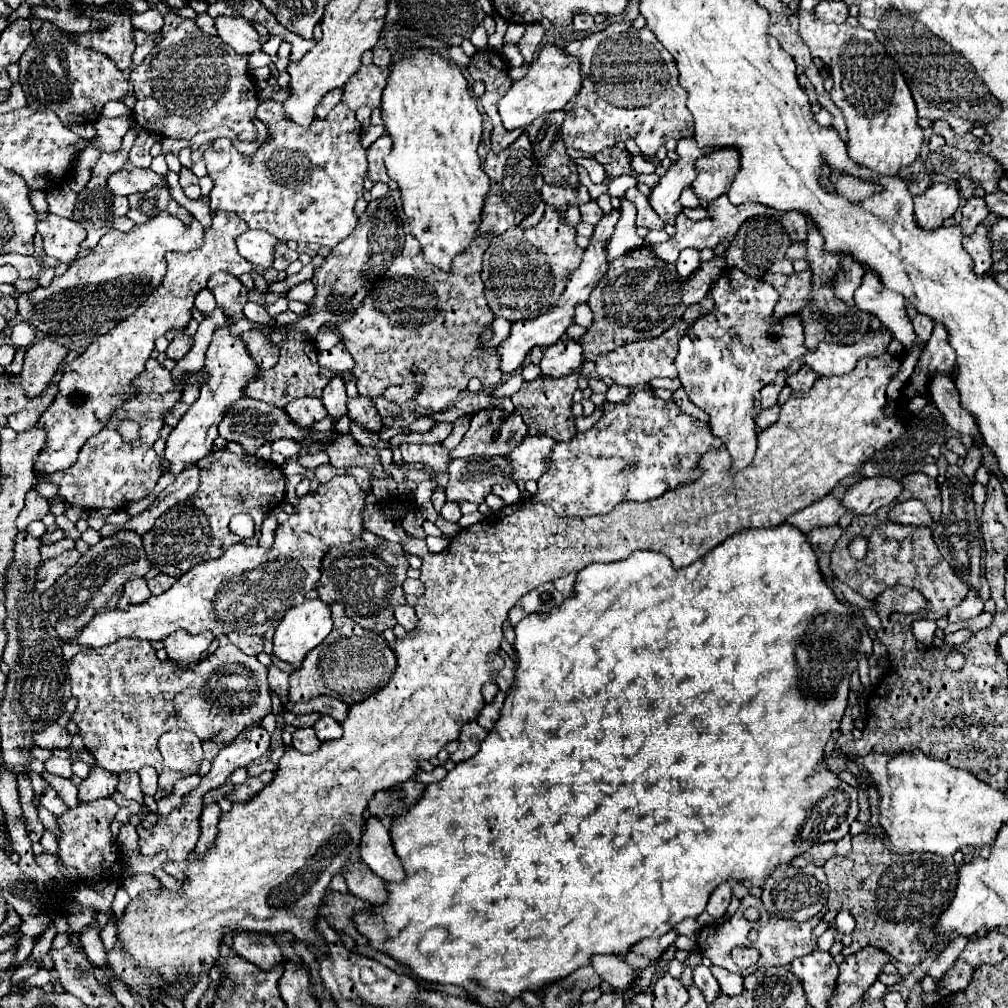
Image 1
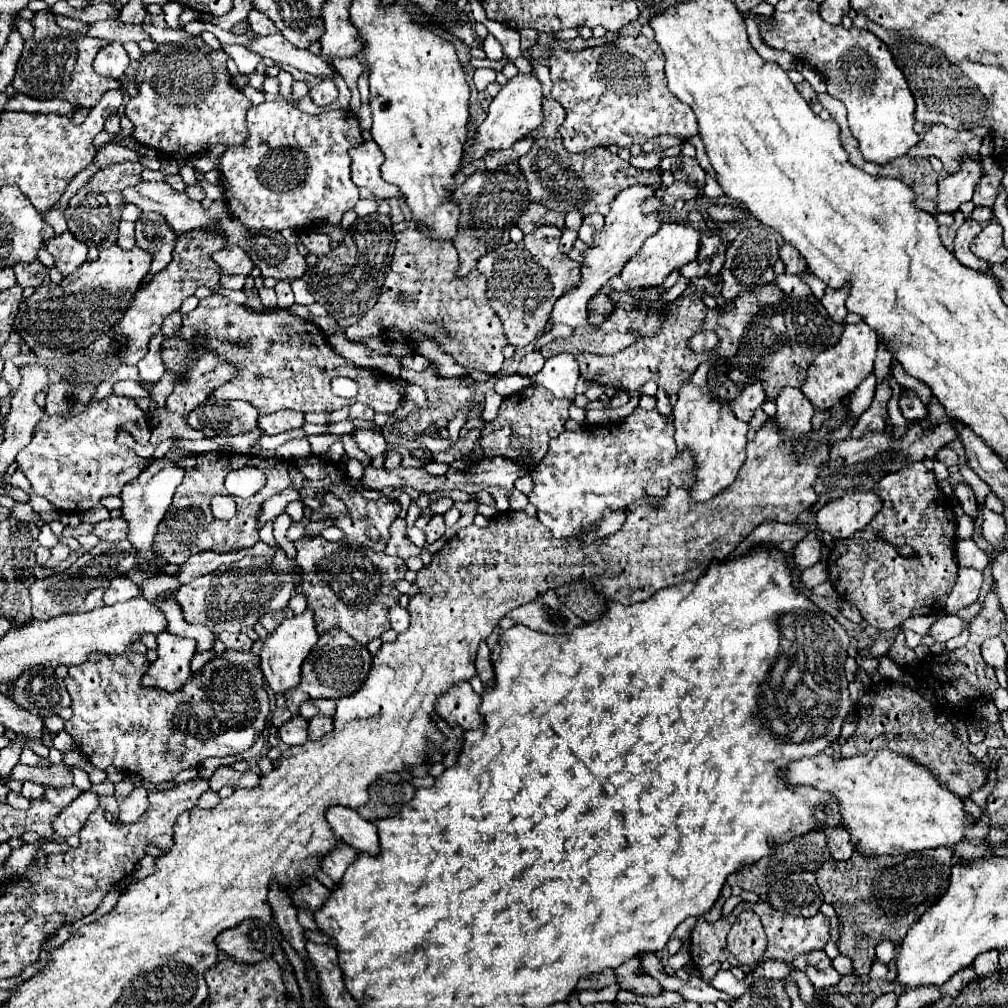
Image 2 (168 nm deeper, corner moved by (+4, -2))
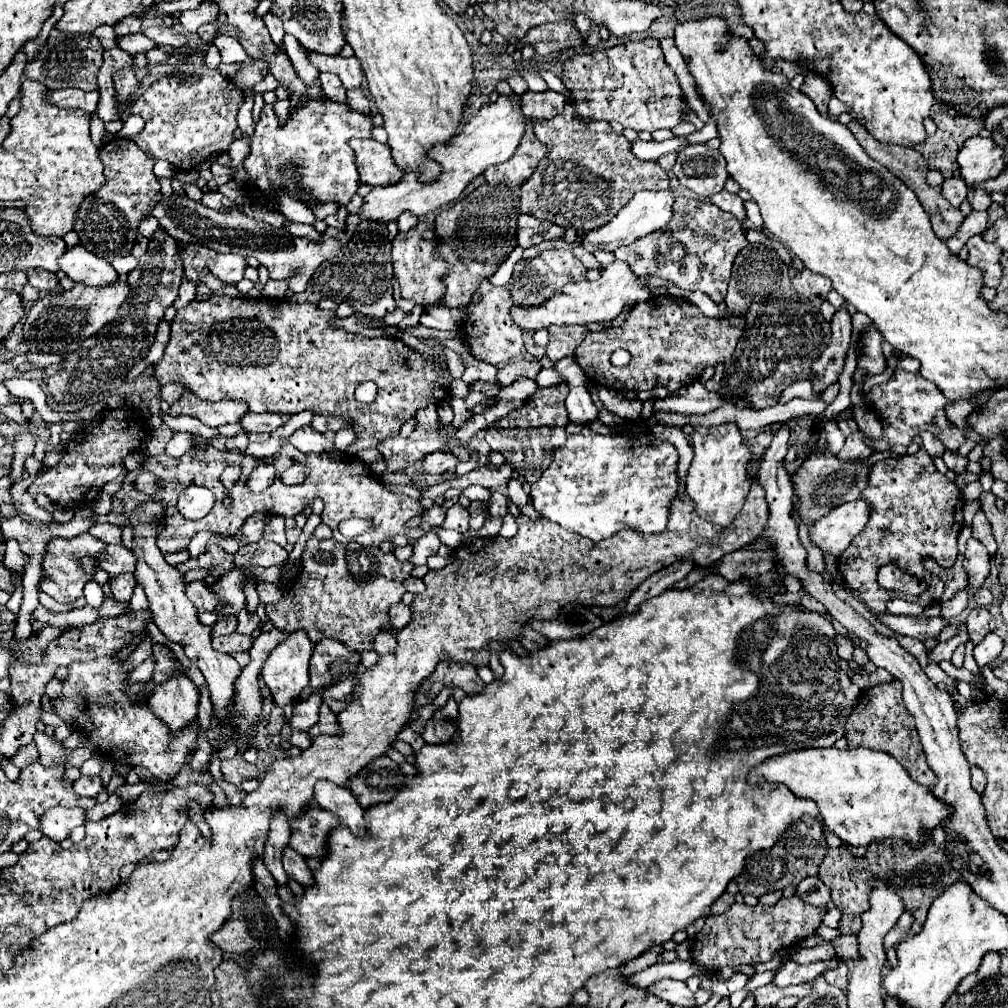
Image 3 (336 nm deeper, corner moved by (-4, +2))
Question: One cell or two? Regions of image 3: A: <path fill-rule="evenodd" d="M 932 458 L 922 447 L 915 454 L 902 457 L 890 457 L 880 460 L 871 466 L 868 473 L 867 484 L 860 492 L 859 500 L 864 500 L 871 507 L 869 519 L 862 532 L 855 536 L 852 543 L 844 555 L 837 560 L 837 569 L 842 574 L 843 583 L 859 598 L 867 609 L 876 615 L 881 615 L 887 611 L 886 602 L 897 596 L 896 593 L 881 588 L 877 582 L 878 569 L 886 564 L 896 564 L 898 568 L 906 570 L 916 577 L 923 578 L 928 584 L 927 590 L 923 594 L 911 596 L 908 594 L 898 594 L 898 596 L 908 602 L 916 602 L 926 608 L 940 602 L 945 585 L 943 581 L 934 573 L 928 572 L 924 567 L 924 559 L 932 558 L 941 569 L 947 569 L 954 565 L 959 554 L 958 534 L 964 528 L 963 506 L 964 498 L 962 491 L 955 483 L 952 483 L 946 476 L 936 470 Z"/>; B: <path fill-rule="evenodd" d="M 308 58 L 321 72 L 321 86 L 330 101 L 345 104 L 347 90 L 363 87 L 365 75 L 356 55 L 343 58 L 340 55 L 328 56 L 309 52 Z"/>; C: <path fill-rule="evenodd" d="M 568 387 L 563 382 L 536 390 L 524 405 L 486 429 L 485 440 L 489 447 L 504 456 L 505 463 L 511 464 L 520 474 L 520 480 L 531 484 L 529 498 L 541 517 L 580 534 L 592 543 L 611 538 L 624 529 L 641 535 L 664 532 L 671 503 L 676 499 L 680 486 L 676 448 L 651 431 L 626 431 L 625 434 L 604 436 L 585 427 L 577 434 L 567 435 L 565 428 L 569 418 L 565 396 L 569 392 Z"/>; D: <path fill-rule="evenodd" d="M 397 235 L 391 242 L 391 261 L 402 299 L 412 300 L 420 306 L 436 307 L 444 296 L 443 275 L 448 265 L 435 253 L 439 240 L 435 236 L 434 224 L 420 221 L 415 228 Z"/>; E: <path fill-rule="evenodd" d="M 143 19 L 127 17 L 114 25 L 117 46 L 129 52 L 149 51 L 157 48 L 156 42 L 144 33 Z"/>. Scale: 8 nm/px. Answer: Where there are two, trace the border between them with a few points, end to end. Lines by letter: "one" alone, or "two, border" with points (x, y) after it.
A: one
B: two, border (321, 73), (332, 72), (347, 89)
C: two, border (567, 435), (563, 444), (552, 453), (549, 464), (531, 485)
D: one
E: two, border (142, 30), (124, 35), (118, 43)

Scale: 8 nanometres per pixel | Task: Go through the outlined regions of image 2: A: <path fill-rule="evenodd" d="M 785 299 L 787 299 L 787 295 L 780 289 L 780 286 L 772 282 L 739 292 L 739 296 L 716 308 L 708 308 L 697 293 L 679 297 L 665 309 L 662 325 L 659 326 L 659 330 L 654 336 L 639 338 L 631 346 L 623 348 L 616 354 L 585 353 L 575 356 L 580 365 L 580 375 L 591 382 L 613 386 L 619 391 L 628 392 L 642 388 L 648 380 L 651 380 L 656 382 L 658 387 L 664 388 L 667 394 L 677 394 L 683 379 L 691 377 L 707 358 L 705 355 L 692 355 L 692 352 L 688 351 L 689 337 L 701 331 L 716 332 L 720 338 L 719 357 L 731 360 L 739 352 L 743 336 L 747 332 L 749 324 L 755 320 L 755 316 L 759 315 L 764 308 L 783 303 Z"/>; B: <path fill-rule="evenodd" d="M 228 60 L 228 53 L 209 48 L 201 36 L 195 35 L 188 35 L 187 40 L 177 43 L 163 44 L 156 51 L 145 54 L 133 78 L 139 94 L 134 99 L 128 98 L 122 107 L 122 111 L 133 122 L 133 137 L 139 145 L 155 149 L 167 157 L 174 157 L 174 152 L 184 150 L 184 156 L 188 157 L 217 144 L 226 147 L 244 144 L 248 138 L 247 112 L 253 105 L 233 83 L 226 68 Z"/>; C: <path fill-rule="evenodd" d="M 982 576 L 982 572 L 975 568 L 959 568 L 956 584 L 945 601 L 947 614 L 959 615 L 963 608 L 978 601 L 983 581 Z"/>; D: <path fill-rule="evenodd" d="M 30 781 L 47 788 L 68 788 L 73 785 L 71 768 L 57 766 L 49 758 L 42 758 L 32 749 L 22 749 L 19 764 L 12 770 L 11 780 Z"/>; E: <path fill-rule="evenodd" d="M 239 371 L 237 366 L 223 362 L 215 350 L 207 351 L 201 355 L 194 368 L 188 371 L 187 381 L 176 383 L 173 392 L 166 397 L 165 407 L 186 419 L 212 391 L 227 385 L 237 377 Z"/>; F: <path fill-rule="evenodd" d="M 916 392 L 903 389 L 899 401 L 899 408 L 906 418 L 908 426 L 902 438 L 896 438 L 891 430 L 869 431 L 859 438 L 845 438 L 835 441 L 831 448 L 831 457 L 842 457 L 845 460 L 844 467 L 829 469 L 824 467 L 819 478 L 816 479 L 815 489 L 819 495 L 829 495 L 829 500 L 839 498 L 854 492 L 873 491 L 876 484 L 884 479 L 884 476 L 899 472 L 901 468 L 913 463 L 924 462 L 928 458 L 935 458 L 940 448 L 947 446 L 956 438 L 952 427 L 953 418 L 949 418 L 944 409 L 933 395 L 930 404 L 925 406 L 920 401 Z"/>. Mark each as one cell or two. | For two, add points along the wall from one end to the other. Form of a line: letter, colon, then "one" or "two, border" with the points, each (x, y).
A: one
B: one
C: one
D: two, border (19, 763), (41, 767), (47, 767), (51, 764)
E: one
F: two, border (926, 406), (925, 416), (909, 422)

